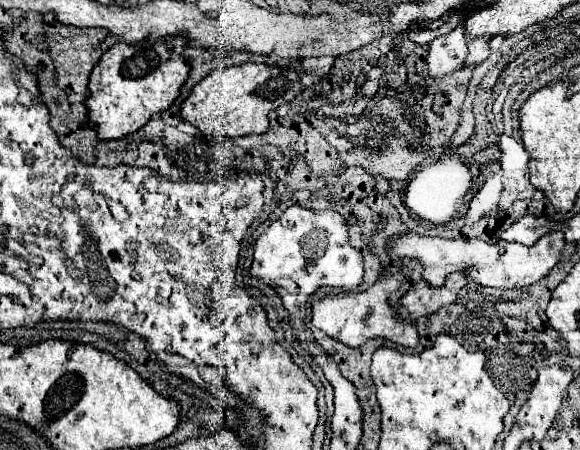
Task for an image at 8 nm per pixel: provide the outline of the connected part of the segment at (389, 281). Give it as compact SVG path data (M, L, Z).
M390 274L376 280L368 290L364 292L350 292L350 294L328 294L322 300L312 302L312 324L320 330L324 330L328 336L340 340L346 346L362 346L370 338L388 338L394 344L416 348L418 344L418 332L416 326L402 320L398 312L390 306L388 296L396 292L406 282L404 274Z

